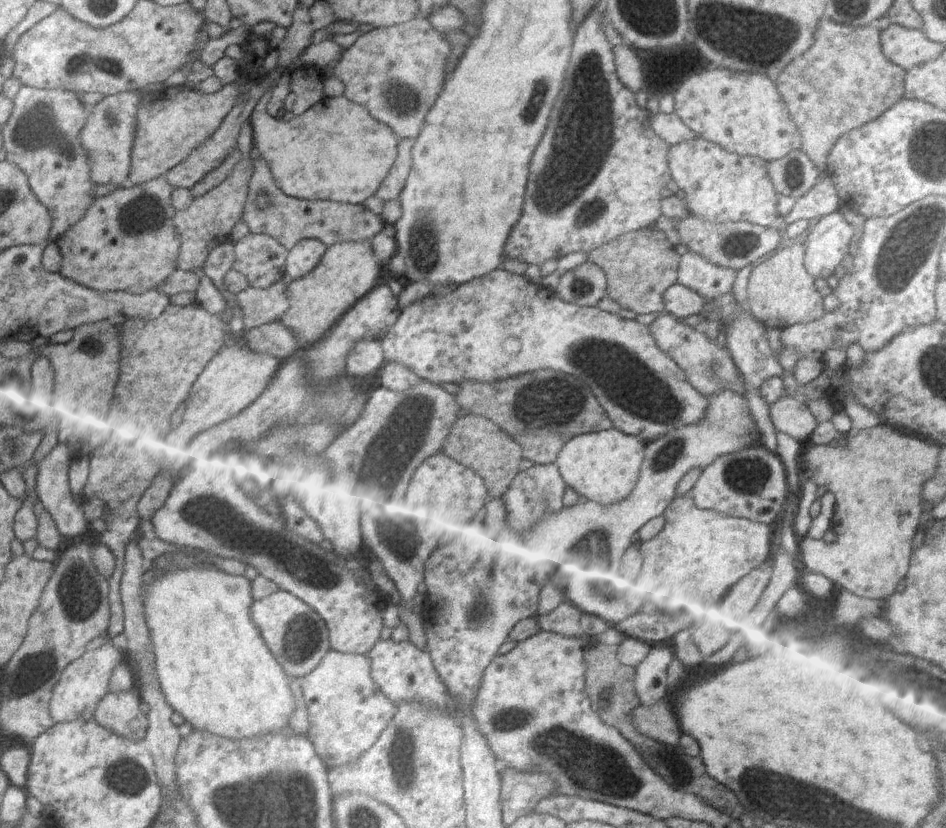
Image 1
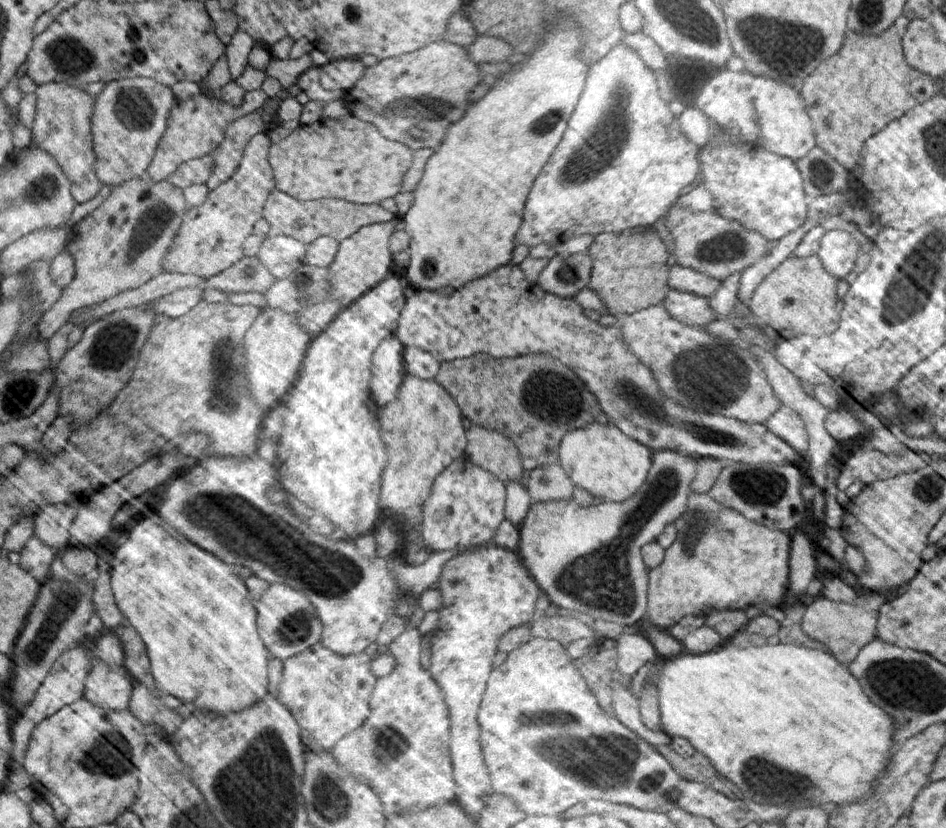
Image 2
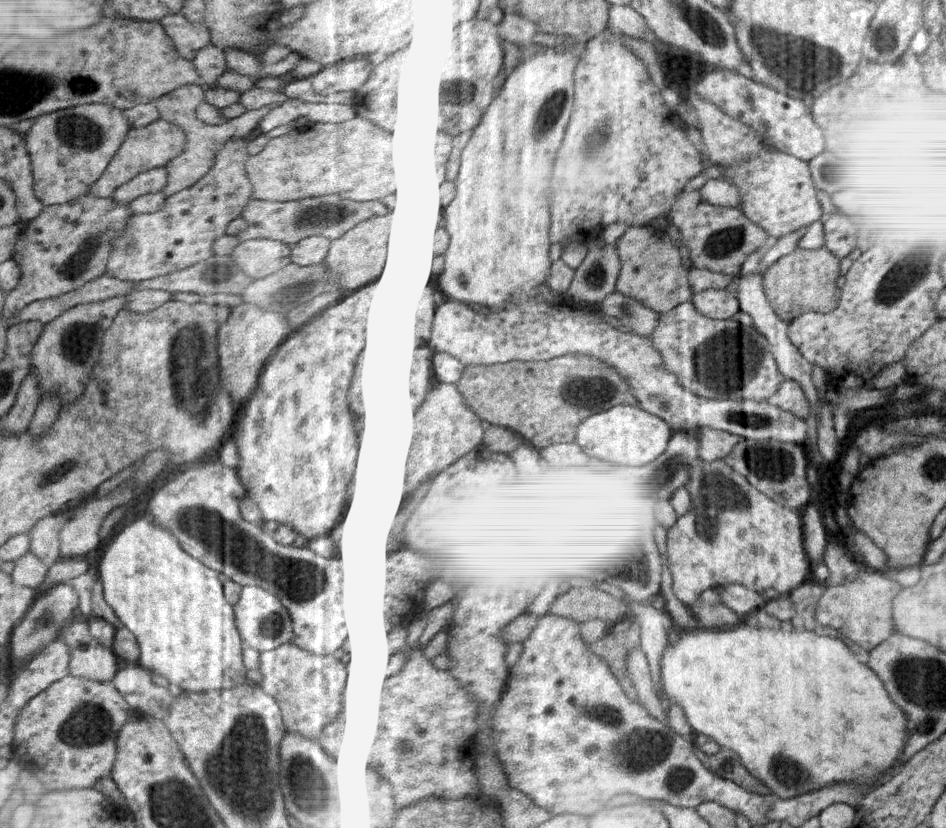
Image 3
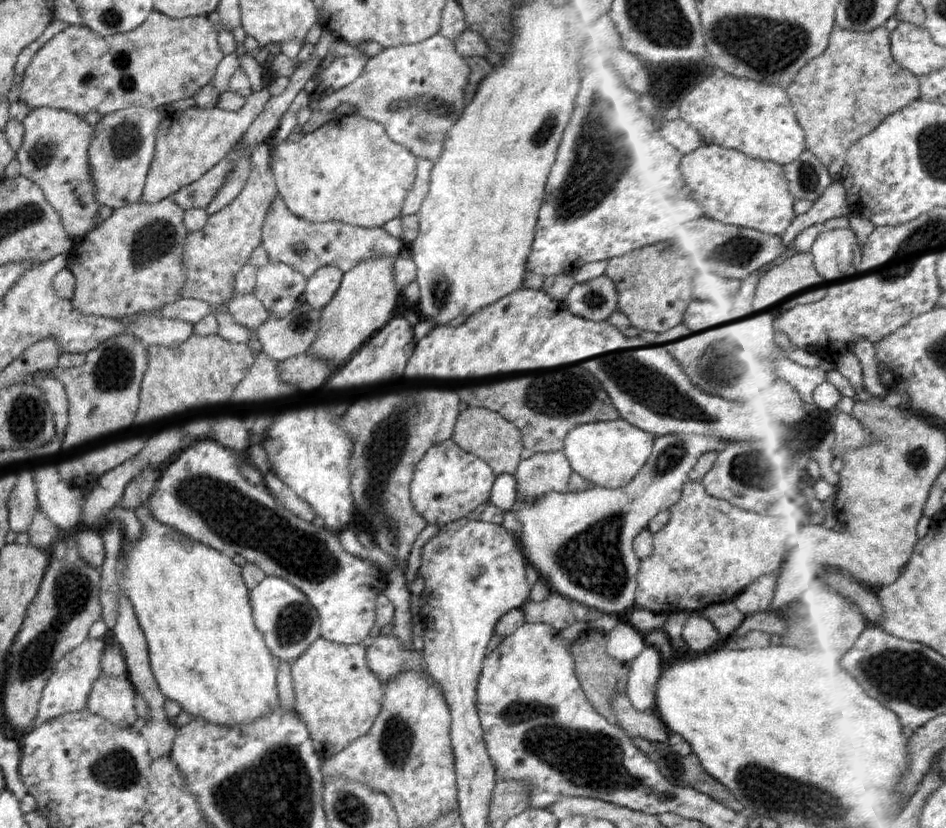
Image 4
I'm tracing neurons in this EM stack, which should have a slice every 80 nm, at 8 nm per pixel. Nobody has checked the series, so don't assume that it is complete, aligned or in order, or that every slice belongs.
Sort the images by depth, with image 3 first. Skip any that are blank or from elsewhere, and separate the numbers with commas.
3, 2, 4, 1

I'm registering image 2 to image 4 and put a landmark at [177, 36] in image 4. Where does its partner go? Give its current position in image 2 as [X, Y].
[180, 17]

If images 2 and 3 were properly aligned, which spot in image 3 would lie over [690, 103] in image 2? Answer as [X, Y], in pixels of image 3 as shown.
[688, 92]

